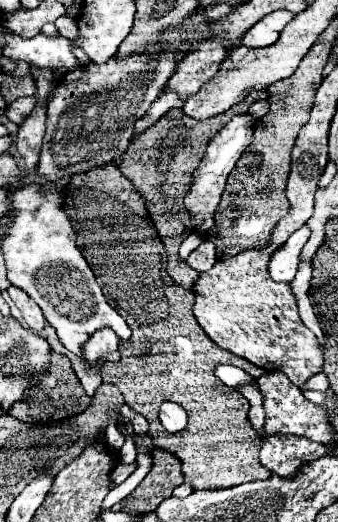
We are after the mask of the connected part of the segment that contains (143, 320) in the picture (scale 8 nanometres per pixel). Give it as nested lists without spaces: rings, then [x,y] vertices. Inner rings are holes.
[[[109,162],[109,164],[105,164],[105,166],[91,168],[89,172],[83,172],[83,174],[73,176],[71,182],[69,182],[69,186],[67,186],[63,192],[65,192],[65,210],[67,210],[67,214],[71,216],[73,228],[75,228],[75,232],[77,232],[77,244],[79,244],[79,248],[81,248],[85,260],[87,260],[89,266],[93,268],[95,278],[97,278],[97,282],[99,282],[99,286],[101,286],[101,290],[103,290],[107,302],[127,320],[129,328],[133,330],[133,338],[131,338],[129,342],[121,342],[121,344],[119,344],[119,348],[121,348],[121,360],[119,360],[119,362],[105,362],[105,364],[103,364],[103,368],[101,368],[103,382],[115,384],[115,386],[121,390],[125,402],[127,402],[137,414],[141,414],[143,418],[147,418],[147,422],[149,422],[149,426],[151,426],[149,436],[151,436],[153,442],[155,442],[153,446],[155,446],[155,448],[163,448],[163,450],[175,454],[175,456],[181,460],[181,470],[183,470],[183,474],[185,474],[185,482],[191,484],[193,490],[231,488],[231,486],[237,486],[237,484],[245,484],[245,482],[249,482],[249,480],[269,478],[271,472],[269,472],[265,466],[261,466],[261,462],[259,462],[259,450],[261,450],[261,444],[259,444],[259,442],[261,442],[261,436],[259,436],[259,432],[257,432],[257,430],[251,426],[251,422],[249,422],[249,402],[247,402],[247,398],[241,396],[235,388],[229,388],[229,386],[225,386],[223,382],[219,382],[219,378],[215,376],[215,366],[217,366],[217,364],[237,366],[237,368],[245,370],[247,374],[251,374],[251,376],[255,376],[255,378],[263,376],[263,368],[259,368],[259,366],[255,366],[255,364],[251,364],[251,362],[247,362],[247,360],[243,360],[243,358],[239,358],[239,356],[235,356],[235,354],[231,354],[231,352],[219,348],[219,346],[205,334],[205,330],[199,328],[199,322],[197,322],[197,318],[195,318],[195,314],[193,314],[193,310],[191,310],[191,308],[193,308],[193,292],[181,288],[179,284],[173,282],[171,276],[167,276],[167,268],[165,268],[165,266],[167,266],[167,264],[165,264],[165,262],[167,262],[167,252],[165,252],[165,246],[161,244],[161,238],[159,238],[159,234],[157,234],[157,230],[155,230],[155,226],[153,226],[153,220],[149,218],[145,198],[139,196],[139,192],[135,192],[133,184],[119,172],[119,168],[117,168],[113,162]],[[167,400],[169,400],[169,402],[177,402],[177,404],[183,406],[183,408],[187,410],[187,414],[189,414],[187,428],[181,430],[181,432],[177,432],[177,434],[171,434],[171,436],[167,434],[167,430],[165,430],[163,424],[159,422],[159,406],[161,406],[161,402],[167,402]]]

